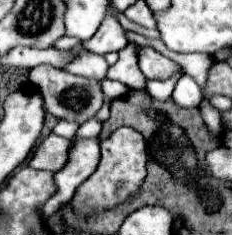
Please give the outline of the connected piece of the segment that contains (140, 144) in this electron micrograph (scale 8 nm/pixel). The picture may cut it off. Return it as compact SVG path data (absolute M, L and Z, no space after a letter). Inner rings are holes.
M120 127L110 137L100 139L100 163L98 169L76 189L72 199L78 215L94 215L124 203L136 195L146 177L146 143L144 137L132 127Z

